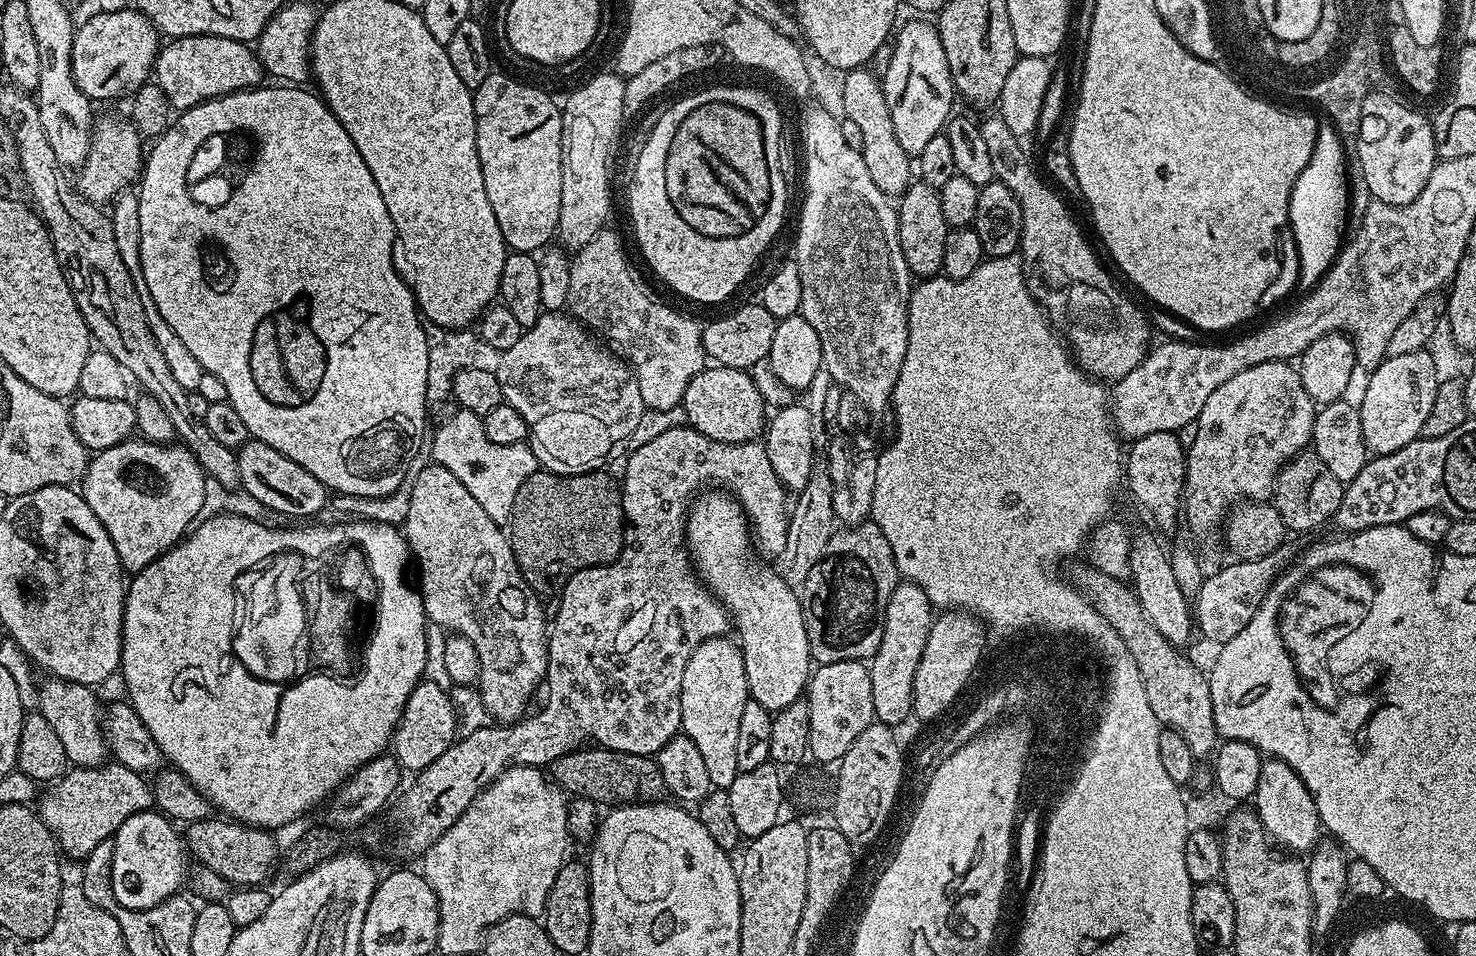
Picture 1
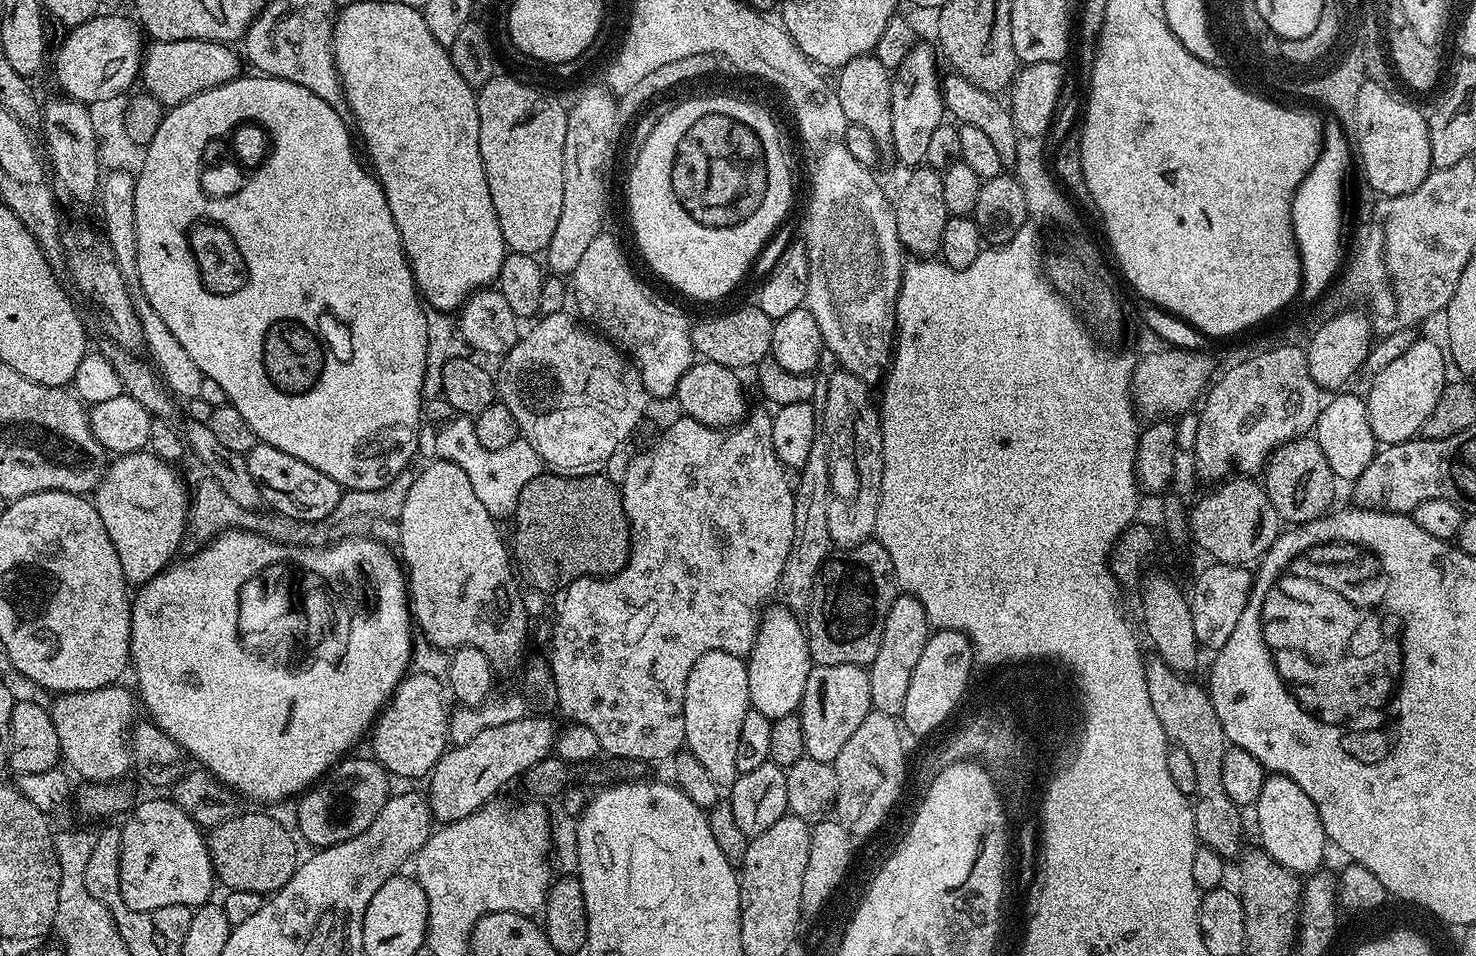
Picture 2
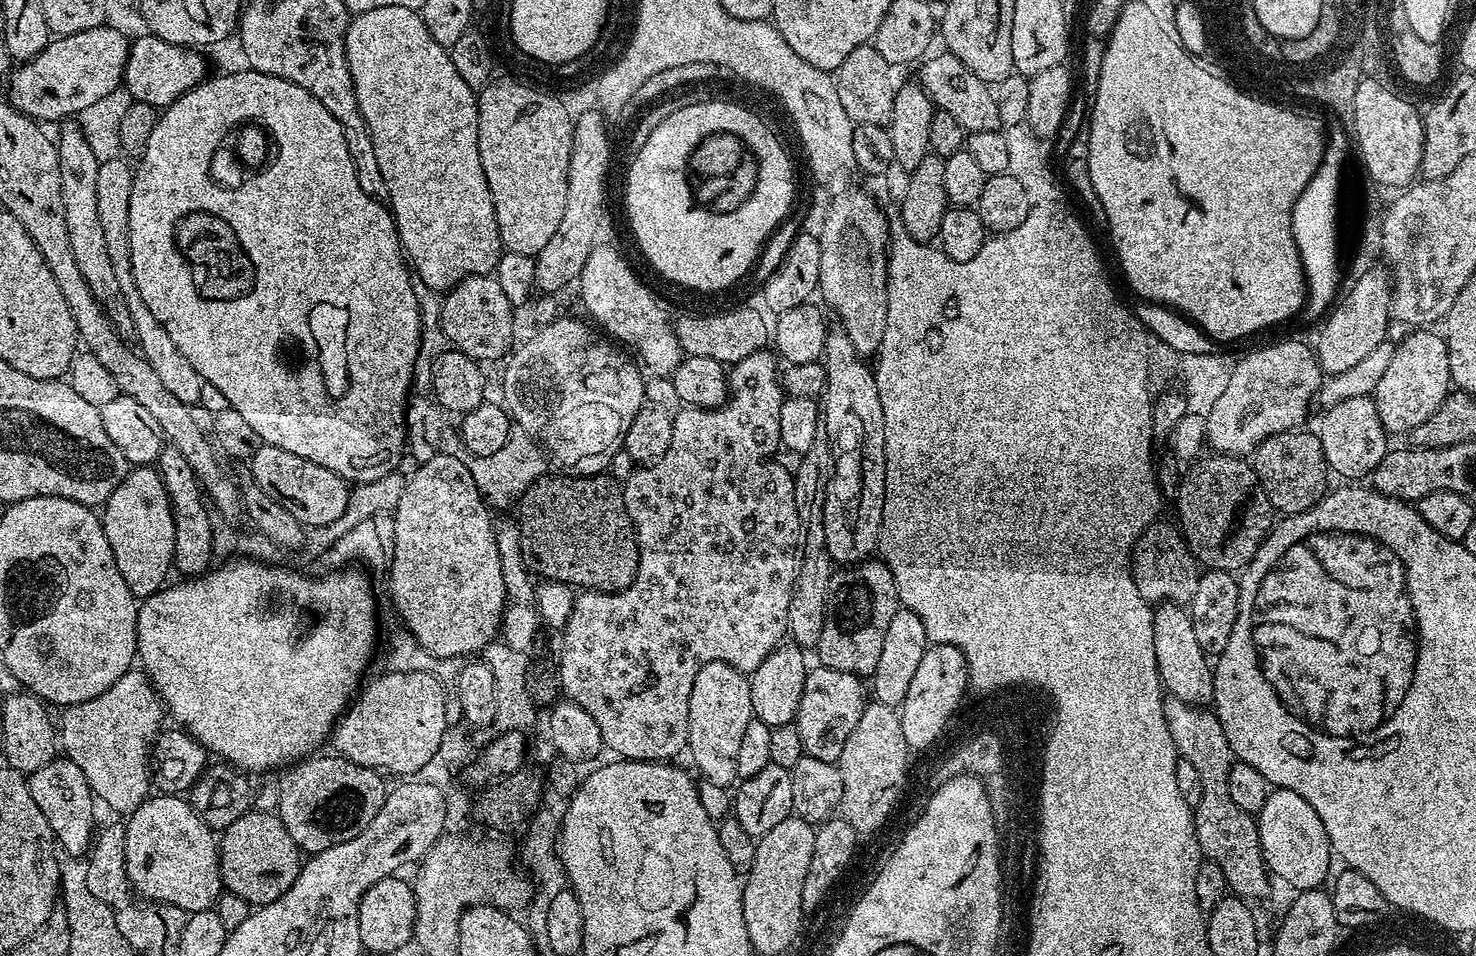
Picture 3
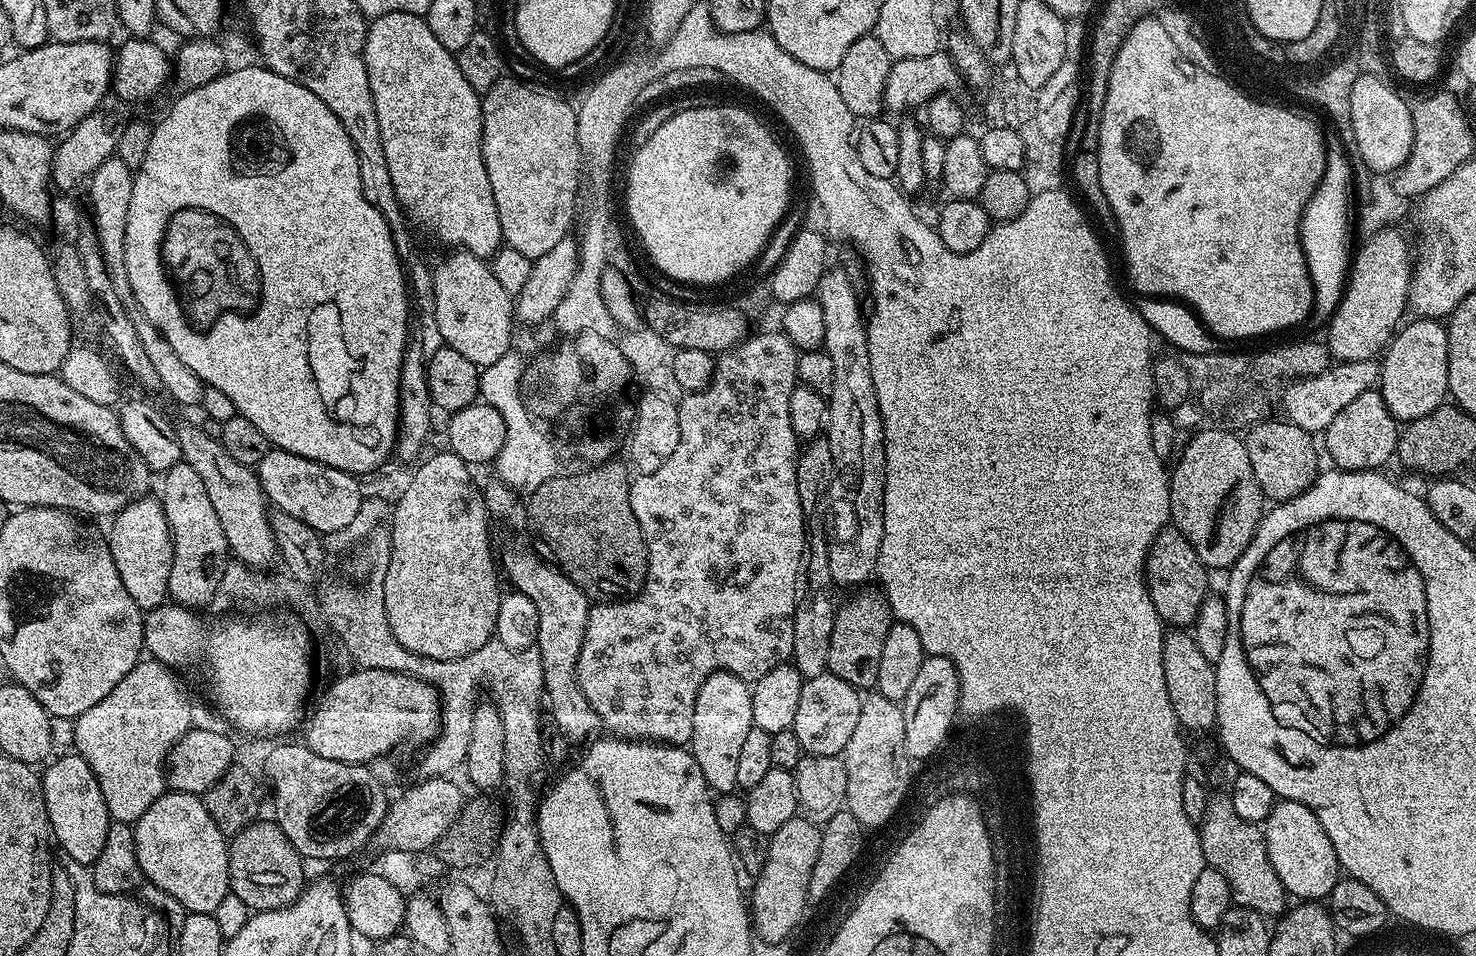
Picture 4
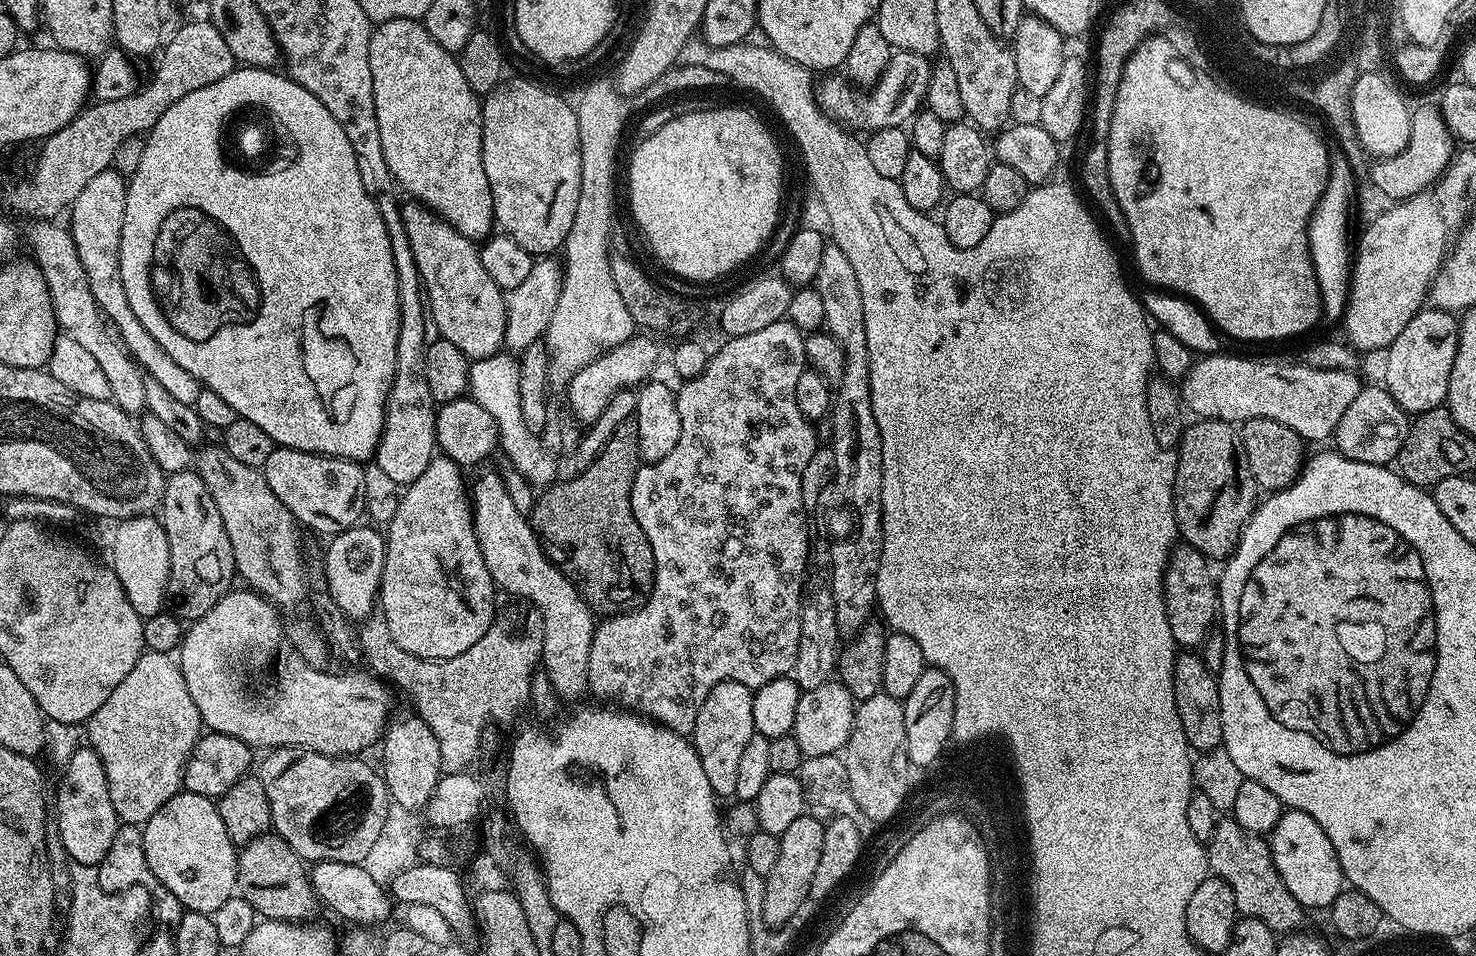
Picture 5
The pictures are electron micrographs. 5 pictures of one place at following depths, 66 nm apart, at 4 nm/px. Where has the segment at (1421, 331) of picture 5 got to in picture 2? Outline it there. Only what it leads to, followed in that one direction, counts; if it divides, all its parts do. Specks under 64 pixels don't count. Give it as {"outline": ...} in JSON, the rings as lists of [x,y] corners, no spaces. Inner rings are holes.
{"outline":[[[1417,338],[1406,354],[1394,358],[1386,370],[1375,373],[1372,389],[1366,393],[1370,428],[1381,445],[1401,444],[1413,439],[1423,429],[1430,410],[1438,403],[1446,383],[1446,352],[1432,340]]]}

